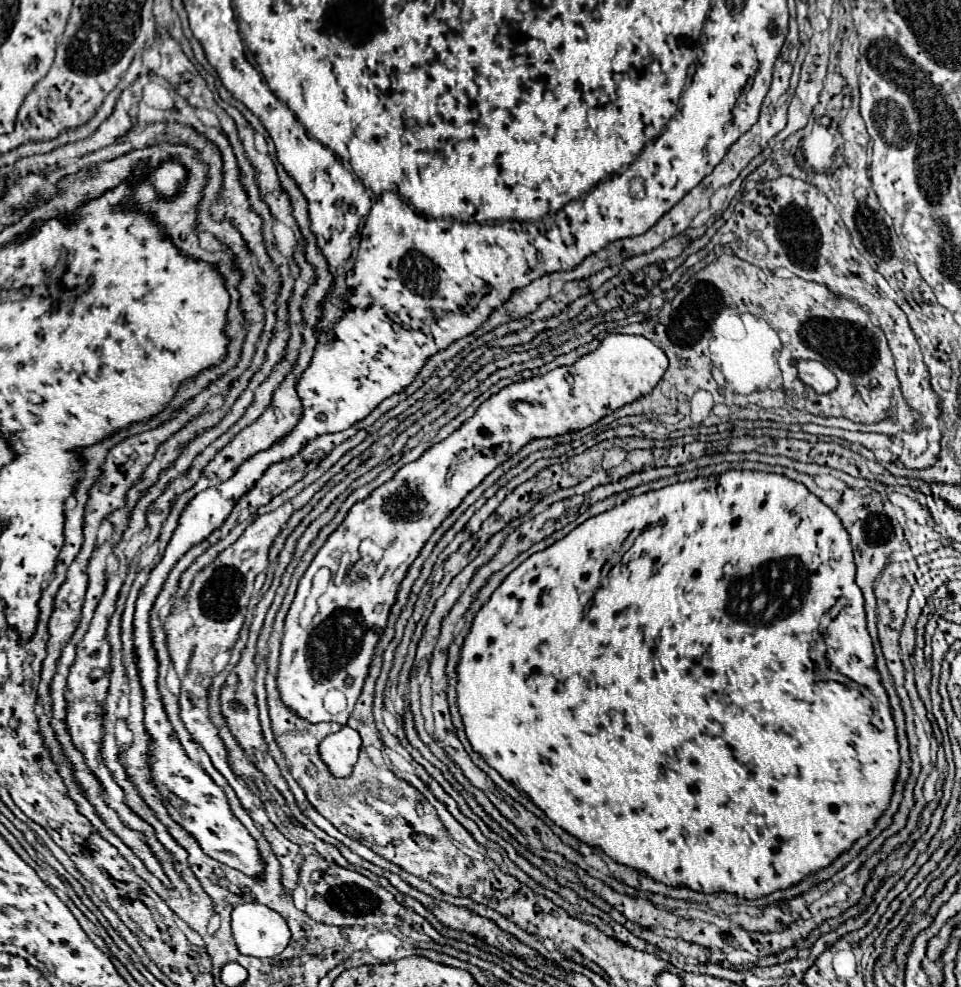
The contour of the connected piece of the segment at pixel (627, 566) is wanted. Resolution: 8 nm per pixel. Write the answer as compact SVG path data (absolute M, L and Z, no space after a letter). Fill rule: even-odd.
M727 471L717 479L699 477L659 491L649 491L629 499L613 511L591 517L559 543L531 555L495 589L489 603L483 605L473 619L471 631L465 637L457 675L457 705L467 739L493 769L515 787L519 785L519 789L543 809L551 821L583 843L603 849L617 863L643 871L655 881L689 887L693 891L729 891L739 897L757 899L771 891L791 887L805 875L827 867L841 851L849 849L855 839L865 835L875 819L887 809L899 771L899 743L889 698L875 669L863 595L855 585L849 535L839 517L821 499L809 493L803 483L783 475ZM575 603L599 603L599 607L593 605L587 615L571 619ZM837 603L843 603L841 611L833 617L827 631L819 633L819 619L831 613ZM817 637L827 645L825 657L831 669L859 683L869 693L875 691L875 695L879 695L879 711L875 711L875 699L863 697L859 689L847 689L831 681L823 683L813 677L809 649Z

